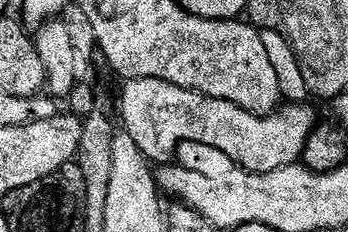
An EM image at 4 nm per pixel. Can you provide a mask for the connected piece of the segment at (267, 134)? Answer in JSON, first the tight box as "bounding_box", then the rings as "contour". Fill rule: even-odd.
{"bounding_box":[116,78,316,172],"contour":[[[136,78],[121,86],[122,97],[116,100],[121,127],[140,146],[146,159],[158,166],[169,165],[181,144],[203,144],[215,148],[219,157],[230,160],[245,172],[280,170],[301,161],[304,146],[316,127],[314,112],[306,104],[287,103],[269,116],[257,116],[232,102],[208,98],[160,78]]]}

